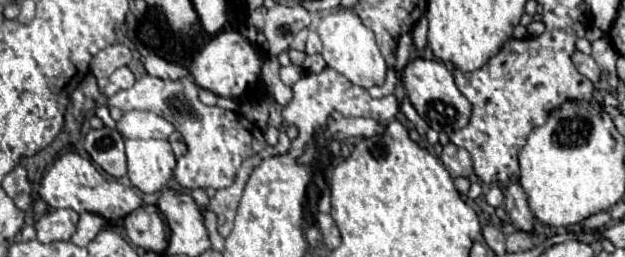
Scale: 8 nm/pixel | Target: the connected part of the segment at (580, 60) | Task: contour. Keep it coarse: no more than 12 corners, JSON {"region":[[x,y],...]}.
{"region":[[576,50],[572,60],[588,80],[600,80],[600,68],[592,56]]}

